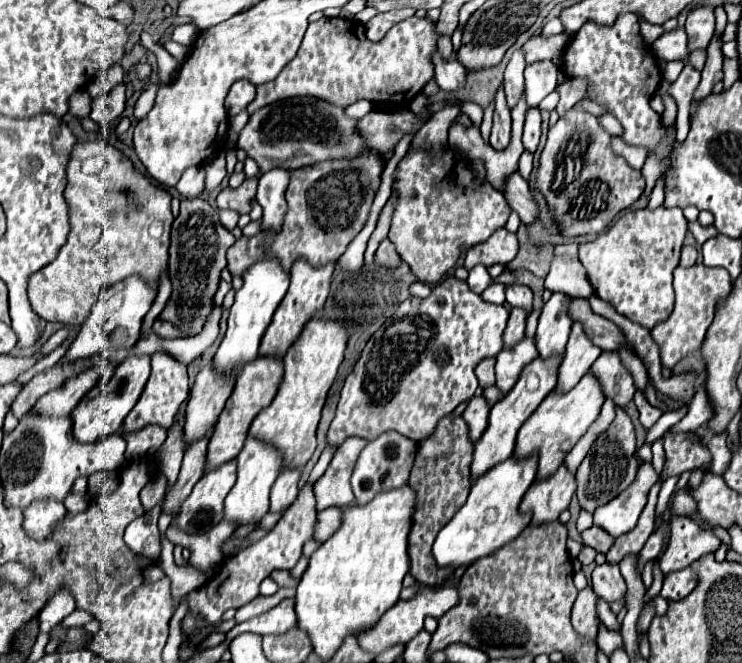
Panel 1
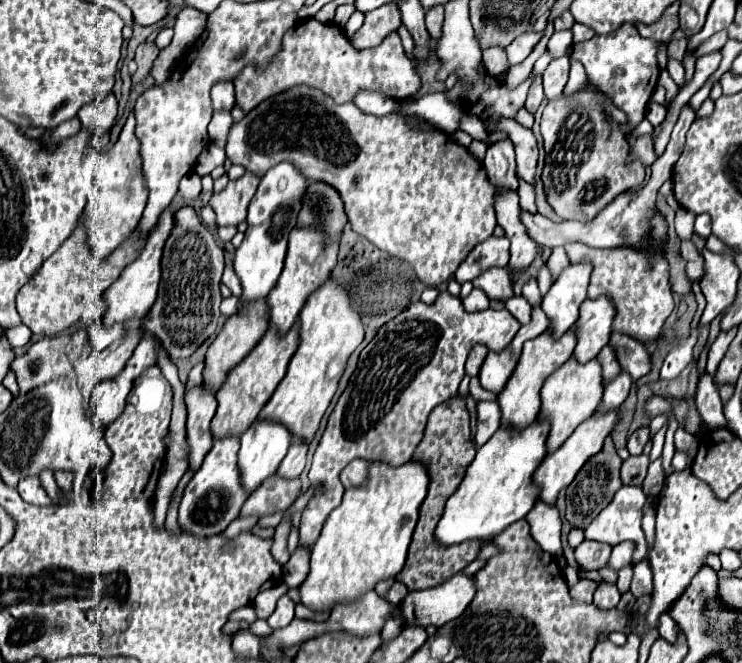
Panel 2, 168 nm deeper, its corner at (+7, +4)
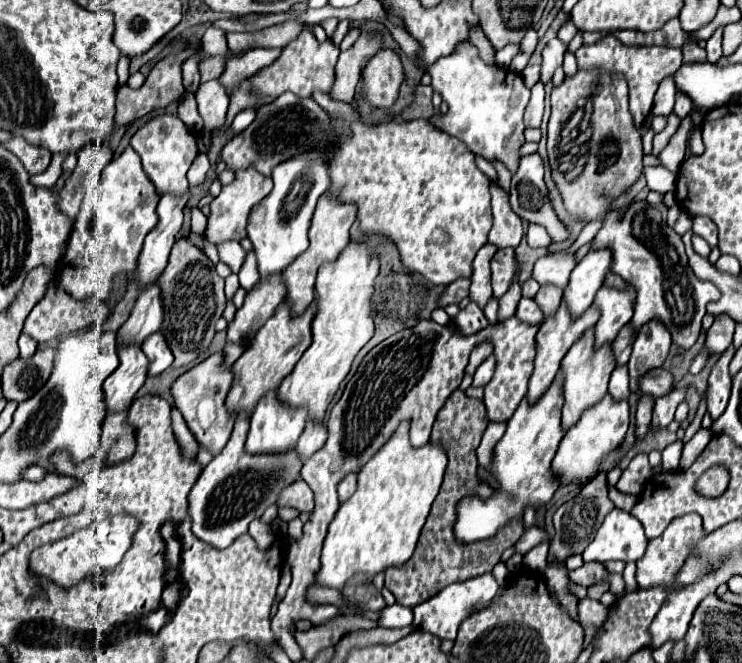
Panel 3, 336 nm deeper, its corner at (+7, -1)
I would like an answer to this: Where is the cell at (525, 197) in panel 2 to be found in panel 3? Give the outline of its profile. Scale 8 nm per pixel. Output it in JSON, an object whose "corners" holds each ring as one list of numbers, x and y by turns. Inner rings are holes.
{"corners":[[529,223,527,229,527,241,531,247,547,247,551,243,549,233,545,231,545,227,541,227,539,223]]}

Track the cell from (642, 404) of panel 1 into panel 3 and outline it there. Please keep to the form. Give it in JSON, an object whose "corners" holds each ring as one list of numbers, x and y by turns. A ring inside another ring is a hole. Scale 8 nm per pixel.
{"corners":[[637,453,631,463,627,465,627,469,623,471,617,489,623,493,635,493,639,495,647,483,647,479,651,477,651,465,647,461,647,453]]}

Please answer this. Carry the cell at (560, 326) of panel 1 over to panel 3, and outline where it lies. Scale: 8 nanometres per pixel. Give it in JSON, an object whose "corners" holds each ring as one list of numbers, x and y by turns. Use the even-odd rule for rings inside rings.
{"corners":[[589,251,571,271,569,285,563,289,563,301,573,319,579,319,591,303,599,287,603,285,603,275,609,271,611,251]]}

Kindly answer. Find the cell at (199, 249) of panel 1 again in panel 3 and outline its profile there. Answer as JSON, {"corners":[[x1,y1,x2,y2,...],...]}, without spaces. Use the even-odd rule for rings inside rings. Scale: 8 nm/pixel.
{"corners":[[181,237,173,245,169,265,159,277,159,287,165,311,161,333,175,357,173,367,185,367,197,359,215,337,215,323,225,309,225,279,217,275,215,265,197,245,191,243,191,239]]}

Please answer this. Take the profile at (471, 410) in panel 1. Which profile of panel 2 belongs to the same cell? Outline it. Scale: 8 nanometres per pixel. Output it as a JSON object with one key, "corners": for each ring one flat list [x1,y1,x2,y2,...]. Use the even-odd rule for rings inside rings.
{"corners":[[479,402,477,404,477,434,475,446,483,446,501,426,501,410,497,402]]}

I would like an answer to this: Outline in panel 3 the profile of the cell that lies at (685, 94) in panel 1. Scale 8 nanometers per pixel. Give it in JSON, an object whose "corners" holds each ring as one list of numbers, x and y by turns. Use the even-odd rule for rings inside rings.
{"corners":[[717,27,715,33,707,39,707,61,709,63,717,63,717,59,721,57,721,39,723,39,723,27]]}

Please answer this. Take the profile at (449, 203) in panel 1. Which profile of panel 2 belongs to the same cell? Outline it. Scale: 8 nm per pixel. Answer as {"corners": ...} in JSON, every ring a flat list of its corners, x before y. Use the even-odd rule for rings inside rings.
{"corners":[[295,86,273,100,261,102,241,122,233,124,227,136,227,158,245,170,263,176,269,168,287,160,295,164,309,180,327,182,339,190,351,228,373,242,379,250,405,260,413,266,417,278,427,286,447,282,475,244,487,240,497,226,493,210,495,188,487,180,483,164,459,146,451,136,439,130,411,128,401,116,383,118,363,114,353,102,335,104,321,90]]}

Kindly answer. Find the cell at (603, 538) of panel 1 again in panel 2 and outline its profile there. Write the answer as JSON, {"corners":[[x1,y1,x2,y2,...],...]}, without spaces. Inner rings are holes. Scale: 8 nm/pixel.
{"corners":[[581,542,575,550,575,560,581,570,601,570,607,566,611,546,601,542]]}

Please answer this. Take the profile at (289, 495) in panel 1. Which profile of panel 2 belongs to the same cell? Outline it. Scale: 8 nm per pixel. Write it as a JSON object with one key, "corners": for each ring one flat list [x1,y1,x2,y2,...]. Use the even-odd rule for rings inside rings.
{"corners":[[297,440,291,444,287,456,283,458,277,474,283,476,283,478,297,478,303,468,305,468,305,458,307,458,307,450,309,450,309,444,303,442,303,440]]}

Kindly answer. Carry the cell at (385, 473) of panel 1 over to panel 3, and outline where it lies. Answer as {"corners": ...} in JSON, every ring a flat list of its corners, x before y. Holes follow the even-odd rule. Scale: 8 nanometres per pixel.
{"corners":[[349,473,341,483,339,483,339,501,345,501,353,495,357,487,357,475,355,473]]}

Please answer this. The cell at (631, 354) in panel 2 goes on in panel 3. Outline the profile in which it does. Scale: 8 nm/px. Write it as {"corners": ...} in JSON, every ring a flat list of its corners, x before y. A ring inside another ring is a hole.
{"corners":[[651,369,639,379,639,391,645,395,661,397,673,389,673,375,665,369]]}

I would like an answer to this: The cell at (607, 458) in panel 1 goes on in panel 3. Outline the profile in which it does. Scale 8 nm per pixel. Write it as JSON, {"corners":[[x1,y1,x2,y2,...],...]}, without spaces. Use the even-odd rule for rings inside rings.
{"corners":[[601,471,593,481,581,487,579,495,575,495,571,501,563,503,555,515,553,515,553,525,555,525,555,537,551,541,549,549,549,561,565,561,569,555,583,553,587,543,595,537,595,531,601,527,605,515,611,511,613,501,609,499,609,485,607,485,607,471]]}

